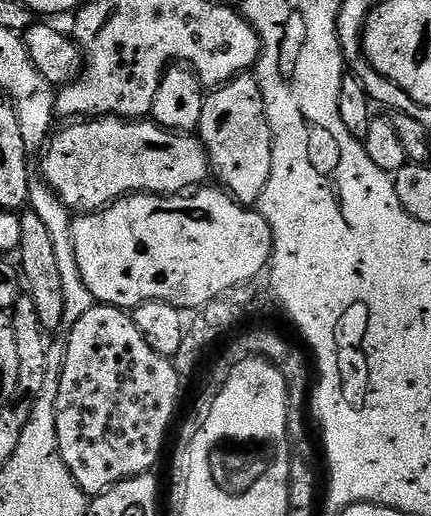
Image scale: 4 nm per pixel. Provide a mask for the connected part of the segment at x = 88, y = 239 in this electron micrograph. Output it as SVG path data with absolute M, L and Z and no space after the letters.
M207 185L202 189L192 190L190 193L180 193L177 195L124 195L123 198L115 200L114 203L106 206L101 211L80 214L71 220L71 236L73 237L73 249L77 253L77 269L81 269L81 281L93 293L96 304L108 307L121 307L124 309L134 309L142 303L168 303L180 309L195 307L202 309L207 304L212 303L217 297L227 294L229 291L242 288L243 283L250 279L255 279L259 274L268 270L273 251L273 233L265 221L265 217L259 214L258 210L248 209L244 204L231 198L226 191L216 189Z

